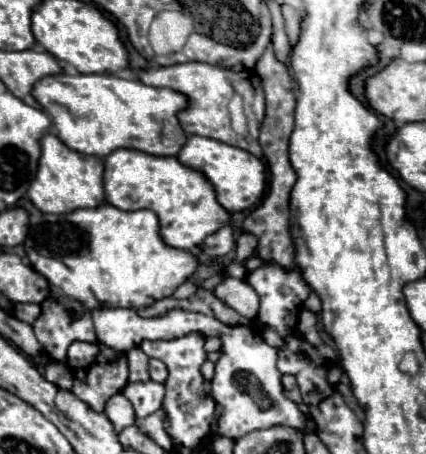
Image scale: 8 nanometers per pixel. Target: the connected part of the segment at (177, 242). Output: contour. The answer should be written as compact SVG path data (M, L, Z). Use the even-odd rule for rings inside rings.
M127 148L111 152L105 158L105 194L107 202L121 210L153 210L159 216L163 240L181 250L199 246L209 234L231 224L231 214L217 202L213 184L173 156L151 156Z

